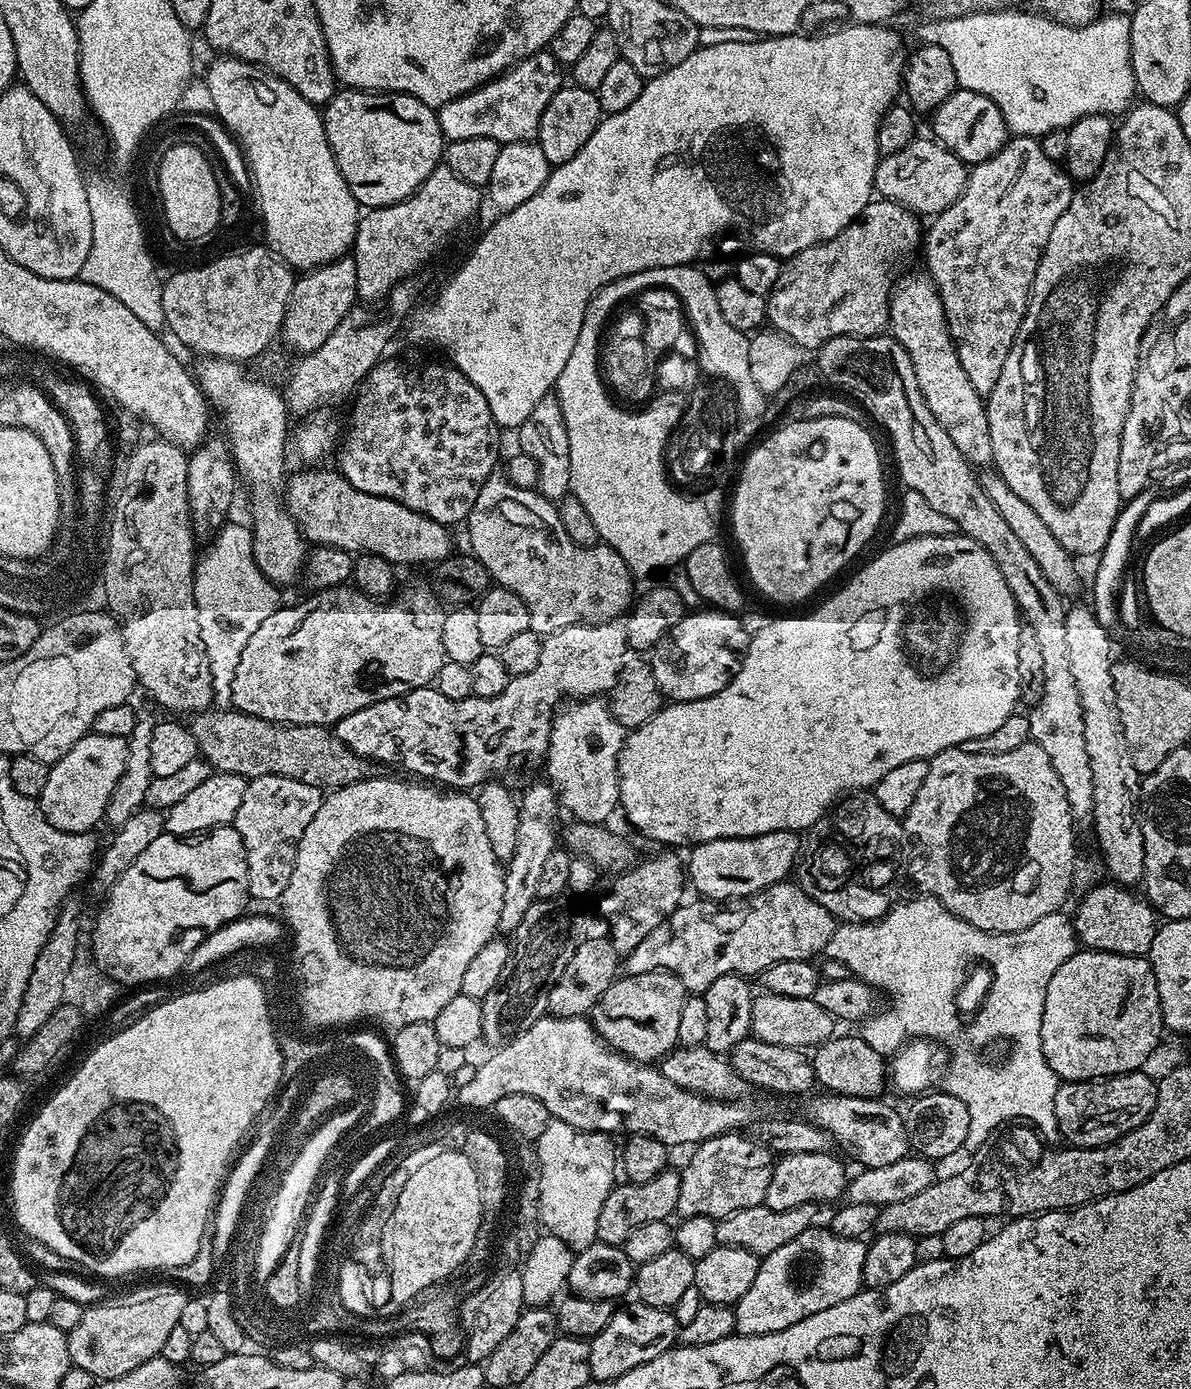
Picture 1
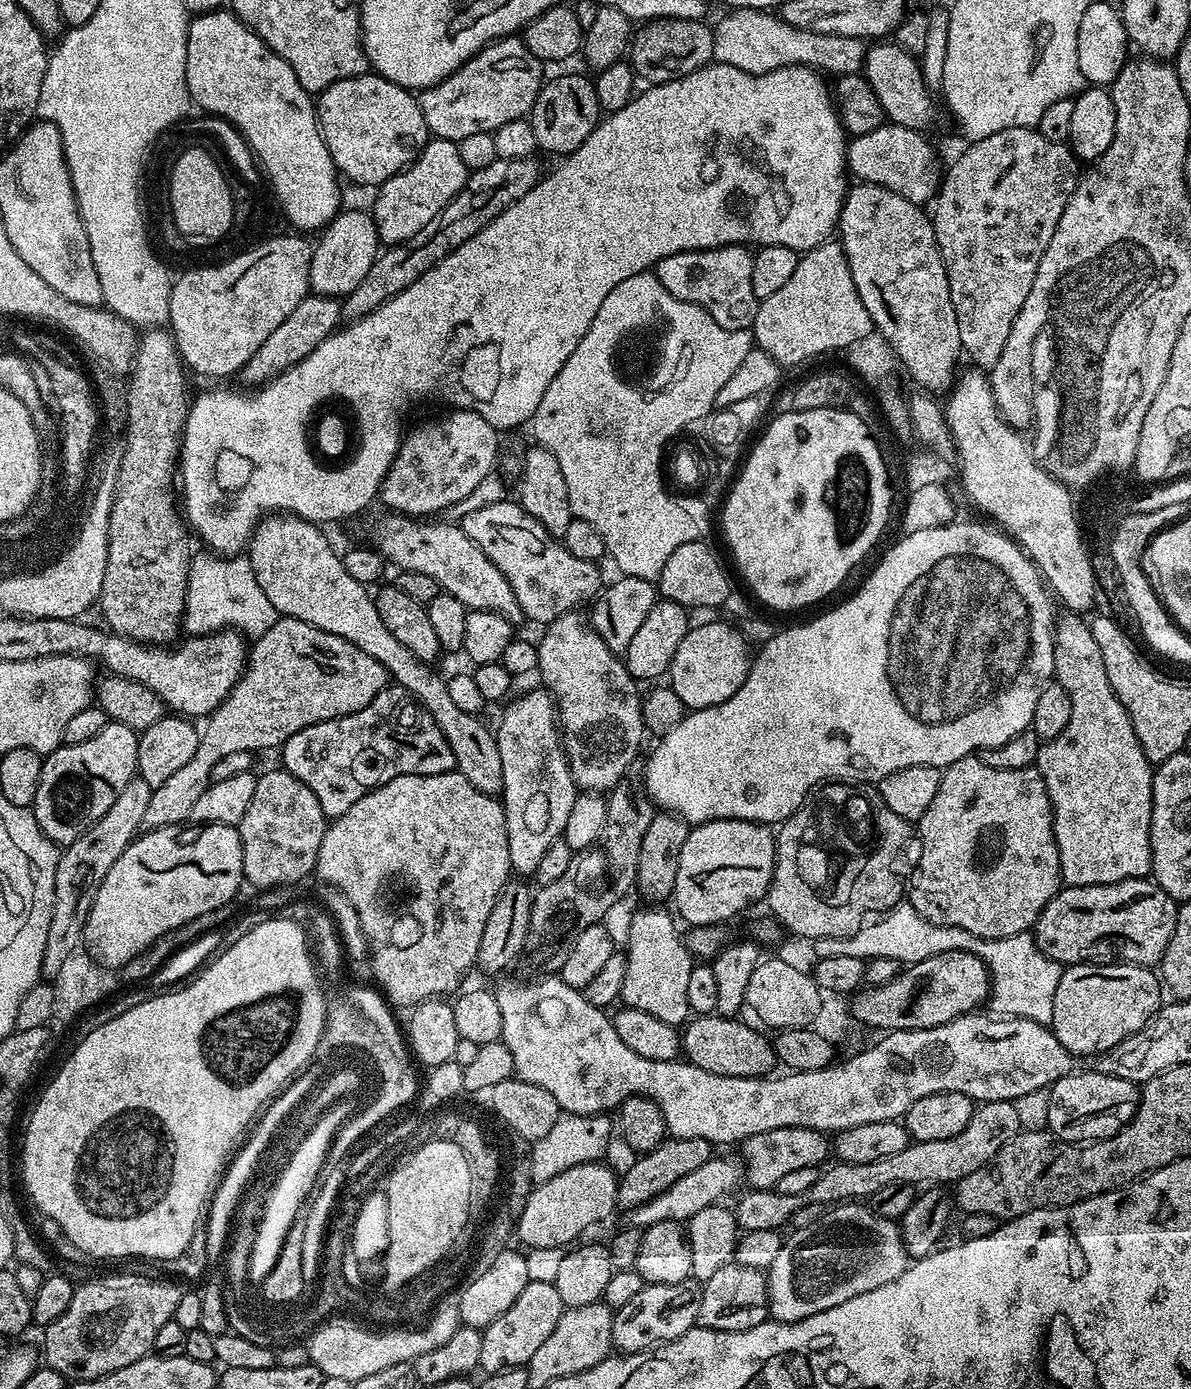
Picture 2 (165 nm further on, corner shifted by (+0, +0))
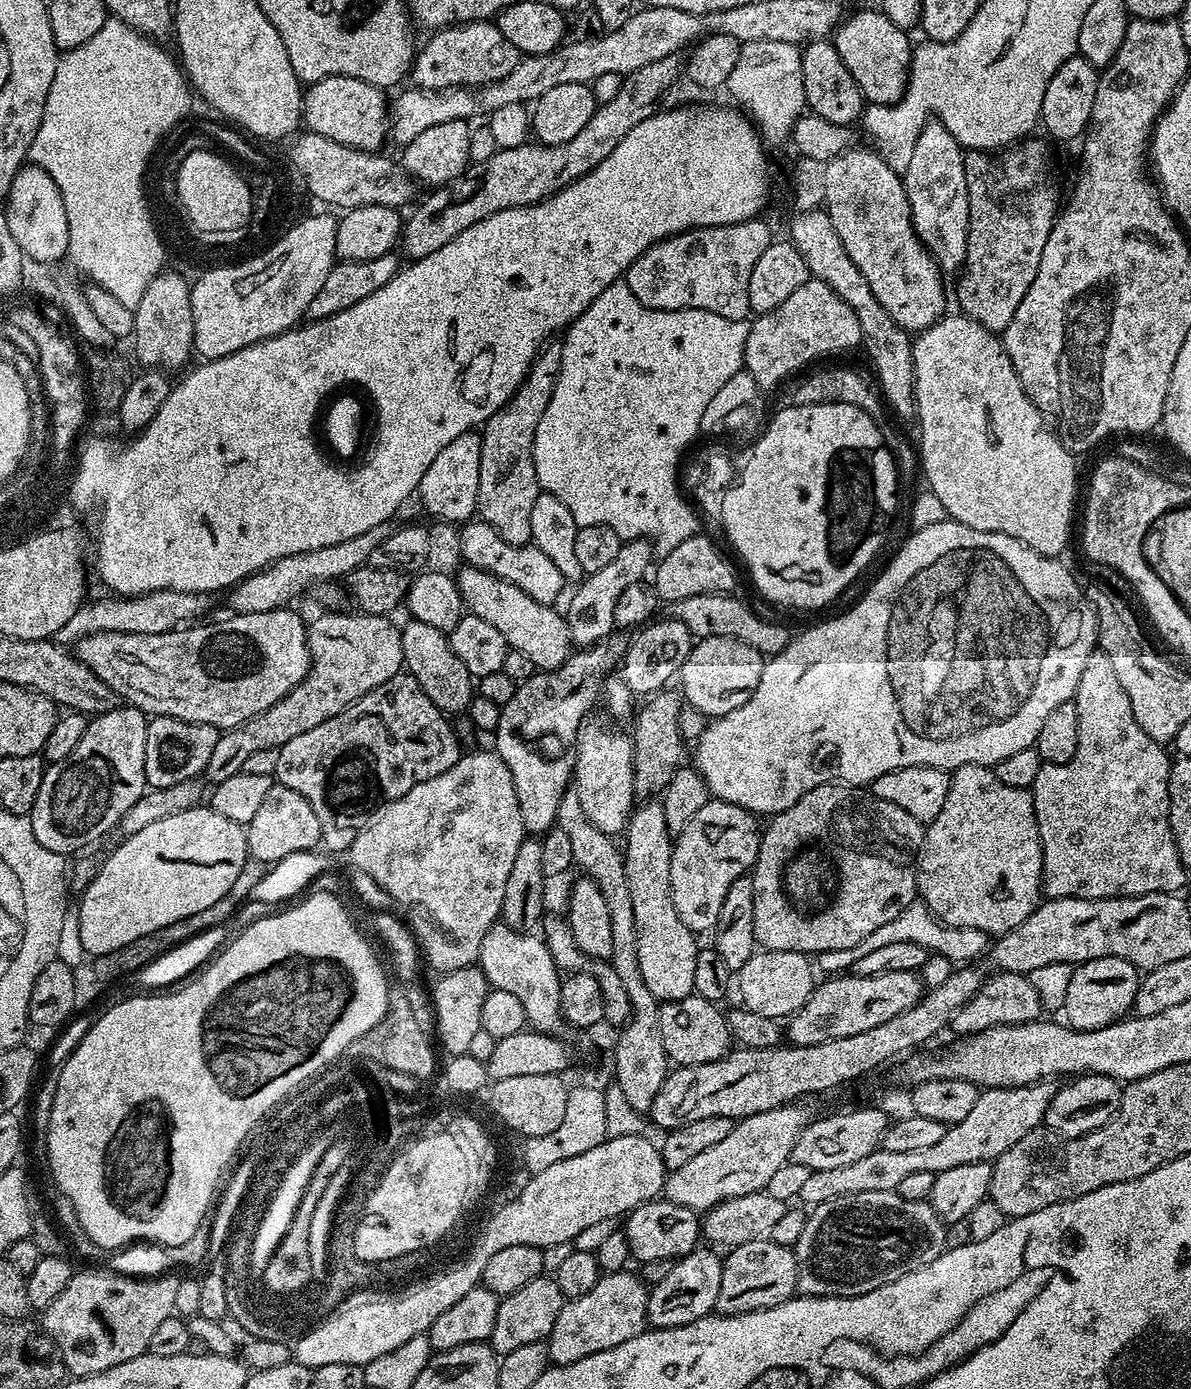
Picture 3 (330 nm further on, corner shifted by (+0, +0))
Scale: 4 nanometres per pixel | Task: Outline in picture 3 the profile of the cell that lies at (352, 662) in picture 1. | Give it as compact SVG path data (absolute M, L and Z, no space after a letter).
M328 610L317 620L308 620L306 631L308 634L308 651L310 653L310 667L308 677L287 696L281 698L277 704L270 706L262 714L236 728L229 728L218 738L214 752L206 769L206 776L212 779L213 785L226 782L234 773L243 769L246 758L258 750L280 749L283 744L290 742L290 738L298 738L298 734L306 734L306 730L314 730L314 726L322 726L326 718L334 718L334 714L342 714L349 704L358 702L370 690L382 686L382 682L390 682L390 678L401 675L404 668L404 655L402 654L402 638L400 628L391 624L388 616L369 616L357 614L355 611Z

